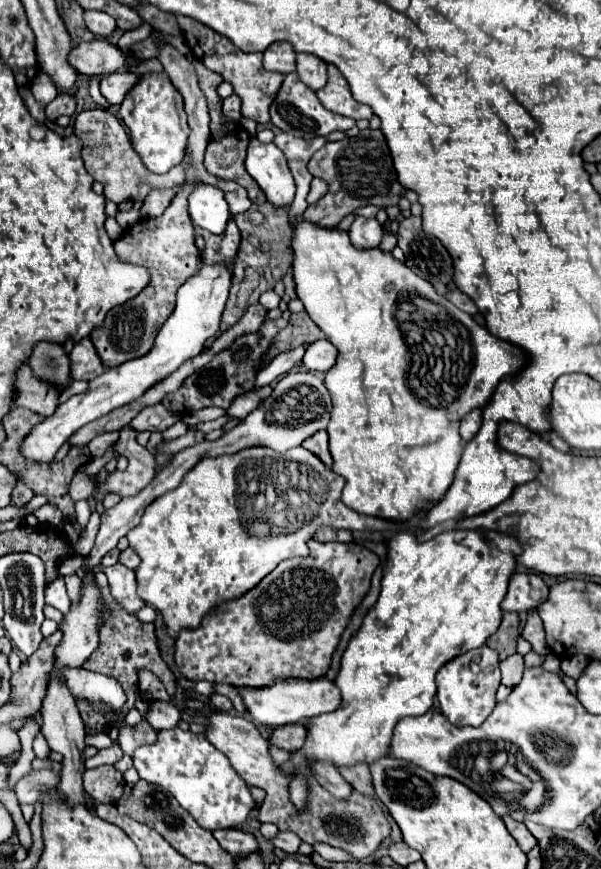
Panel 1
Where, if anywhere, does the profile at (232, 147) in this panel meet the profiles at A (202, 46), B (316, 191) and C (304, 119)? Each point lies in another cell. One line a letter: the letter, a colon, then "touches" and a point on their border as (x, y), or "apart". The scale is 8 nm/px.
A: touches (208, 68)
B: apart
C: apart

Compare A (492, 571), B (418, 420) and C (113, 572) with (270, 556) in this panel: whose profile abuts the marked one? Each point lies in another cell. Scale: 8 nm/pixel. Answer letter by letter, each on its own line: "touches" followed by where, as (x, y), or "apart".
A: touches (401, 529)
B: touches (356, 510)
C: touches (136, 588)

